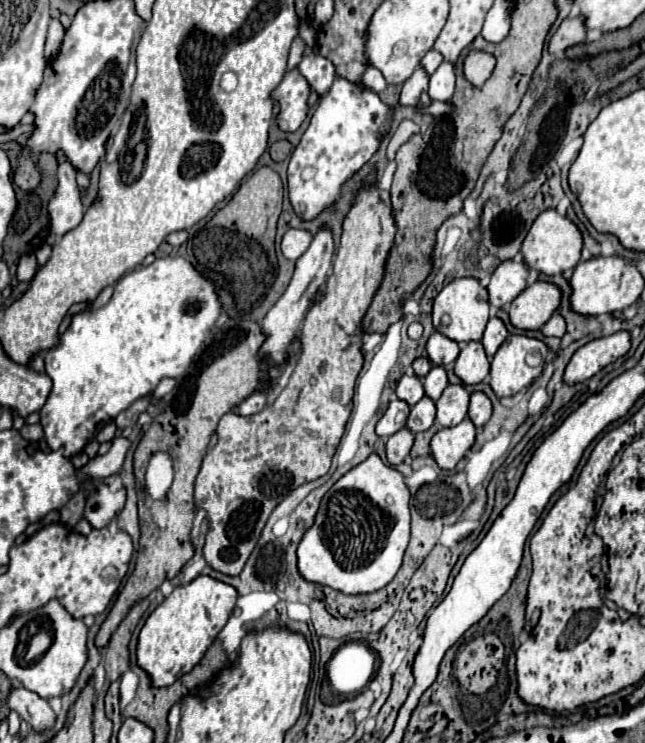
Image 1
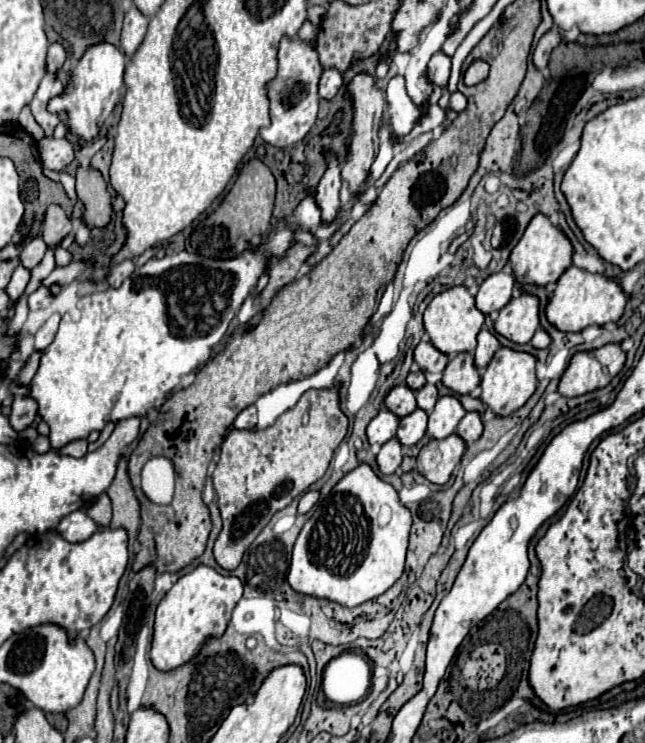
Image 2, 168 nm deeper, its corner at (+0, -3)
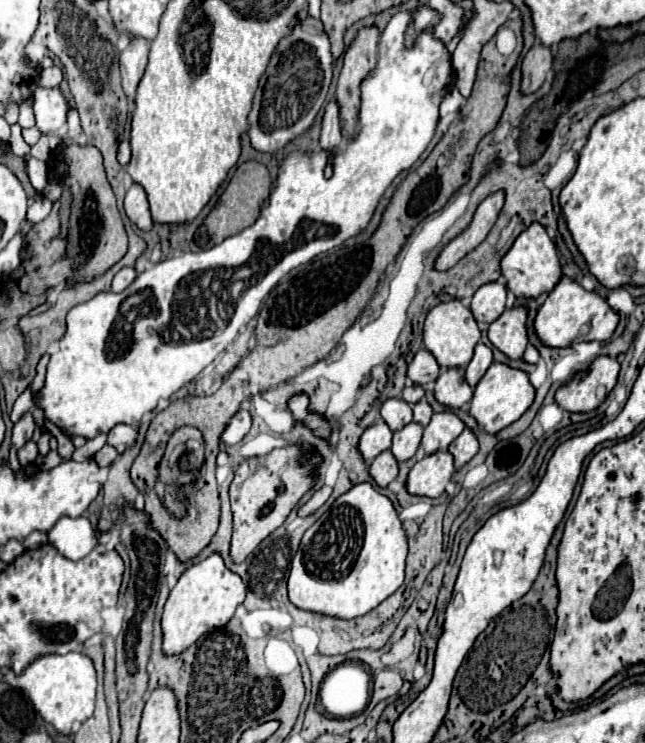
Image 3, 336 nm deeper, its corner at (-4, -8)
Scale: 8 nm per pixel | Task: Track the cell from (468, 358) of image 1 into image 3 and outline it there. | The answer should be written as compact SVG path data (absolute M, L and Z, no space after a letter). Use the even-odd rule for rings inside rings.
M447 368L435 384L435 398L449 408L465 408L471 402L473 388L467 384L463 368Z

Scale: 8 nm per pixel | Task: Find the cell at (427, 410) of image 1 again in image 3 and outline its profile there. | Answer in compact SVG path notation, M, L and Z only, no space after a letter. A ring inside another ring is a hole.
M411 422L411 424L407 424L405 428L401 428L393 434L391 452L395 454L395 458L399 462L409 460L417 452L421 438L423 438L423 426L419 422Z

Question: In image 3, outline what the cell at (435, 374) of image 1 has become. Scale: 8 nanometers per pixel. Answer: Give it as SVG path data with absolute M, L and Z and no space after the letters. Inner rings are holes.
M421 400L421 402L415 402L413 404L413 420L415 422L427 426L429 420L431 420L431 416L433 416L433 408L429 406L427 400Z

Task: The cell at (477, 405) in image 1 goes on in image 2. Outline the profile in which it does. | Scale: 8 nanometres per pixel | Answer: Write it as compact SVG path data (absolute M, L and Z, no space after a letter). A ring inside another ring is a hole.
M471 411L467 413L463 419L461 419L461 425L457 425L457 435L467 443L471 445L473 441L477 441L483 433L483 423L481 423L481 417L479 413Z

